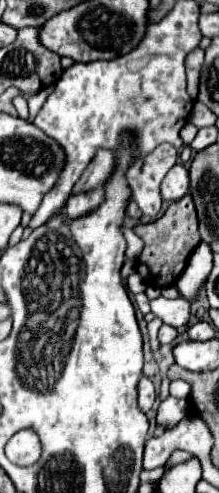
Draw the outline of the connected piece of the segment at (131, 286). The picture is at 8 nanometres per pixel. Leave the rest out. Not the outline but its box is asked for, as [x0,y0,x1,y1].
[126,273,147,295]

